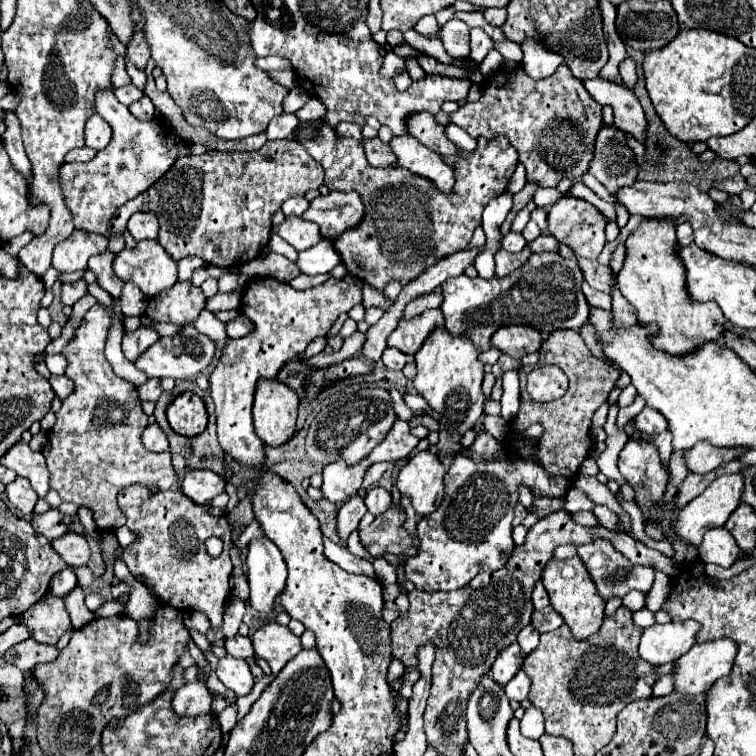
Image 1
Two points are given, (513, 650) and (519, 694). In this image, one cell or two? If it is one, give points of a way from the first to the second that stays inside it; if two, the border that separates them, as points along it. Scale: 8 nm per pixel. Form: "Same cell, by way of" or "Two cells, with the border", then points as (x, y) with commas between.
Two cells, with the border (504, 688), (516, 676), (516, 673), (519, 673), (521, 670)

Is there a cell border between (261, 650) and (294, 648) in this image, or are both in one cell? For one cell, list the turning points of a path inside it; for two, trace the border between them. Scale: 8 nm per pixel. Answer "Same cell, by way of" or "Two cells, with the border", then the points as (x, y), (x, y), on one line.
Same cell, by way of (278, 644)

